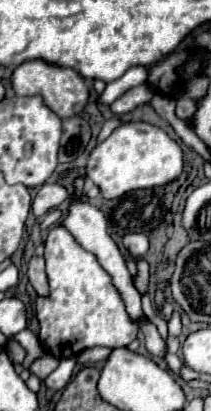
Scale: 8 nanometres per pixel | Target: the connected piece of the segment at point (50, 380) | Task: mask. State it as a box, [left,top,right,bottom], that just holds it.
[43,356,77,390]

